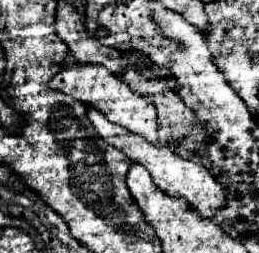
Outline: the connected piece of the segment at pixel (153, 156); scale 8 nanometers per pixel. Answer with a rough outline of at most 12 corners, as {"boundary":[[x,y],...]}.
{"boundary":[[87,117],[105,143],[149,171],[153,183],[213,219],[223,185],[203,165],[109,123]]}

